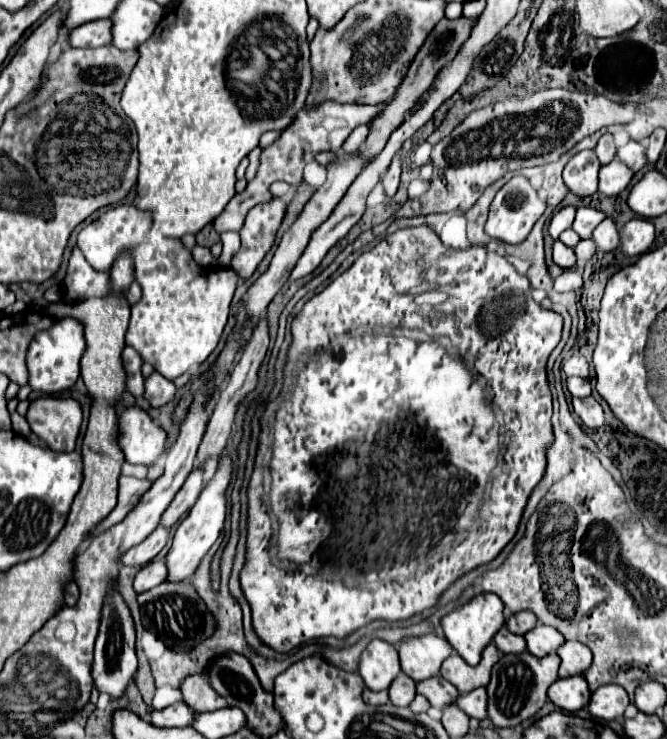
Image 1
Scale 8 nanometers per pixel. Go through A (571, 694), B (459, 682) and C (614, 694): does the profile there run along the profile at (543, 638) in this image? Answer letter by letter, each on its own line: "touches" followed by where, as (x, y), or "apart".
A: apart
B: apart
C: apart

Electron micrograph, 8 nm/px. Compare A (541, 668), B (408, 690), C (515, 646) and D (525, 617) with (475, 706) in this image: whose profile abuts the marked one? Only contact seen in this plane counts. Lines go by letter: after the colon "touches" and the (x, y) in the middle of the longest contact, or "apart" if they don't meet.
A: touches (487, 702)
B: apart
C: apart
D: apart

